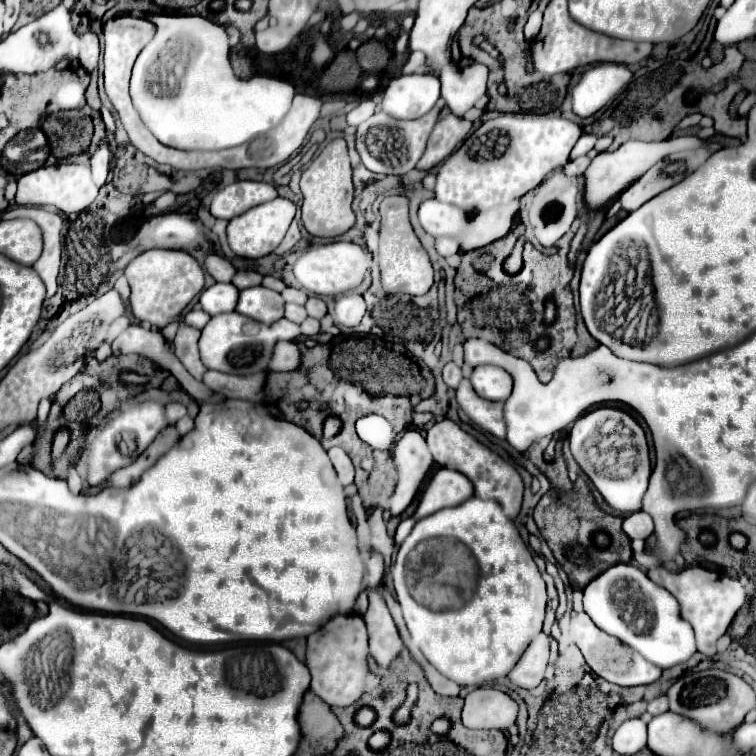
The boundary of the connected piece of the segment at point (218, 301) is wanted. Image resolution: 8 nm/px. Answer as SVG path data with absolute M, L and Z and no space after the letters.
M214 283L200 295L200 305L208 315L234 311L238 301L238 289L232 283Z

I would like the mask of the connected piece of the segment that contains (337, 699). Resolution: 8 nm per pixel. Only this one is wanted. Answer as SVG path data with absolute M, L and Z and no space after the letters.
M356 613L332 617L322 629L308 637L306 661L312 673L310 689L328 705L348 707L358 701L362 697L362 685L368 671L368 635L364 619Z

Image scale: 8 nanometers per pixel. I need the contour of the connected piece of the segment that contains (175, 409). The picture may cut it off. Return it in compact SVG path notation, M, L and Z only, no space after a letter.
M168 403L166 405L166 417L168 417L168 423L170 425L174 425L184 415L188 415L188 409L184 405L180 405L180 403Z

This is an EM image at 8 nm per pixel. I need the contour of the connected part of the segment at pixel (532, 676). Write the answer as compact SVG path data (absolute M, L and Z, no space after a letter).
M540 633L524 651L516 667L508 673L508 679L522 689L532 689L544 679L544 669L548 665L548 637Z

